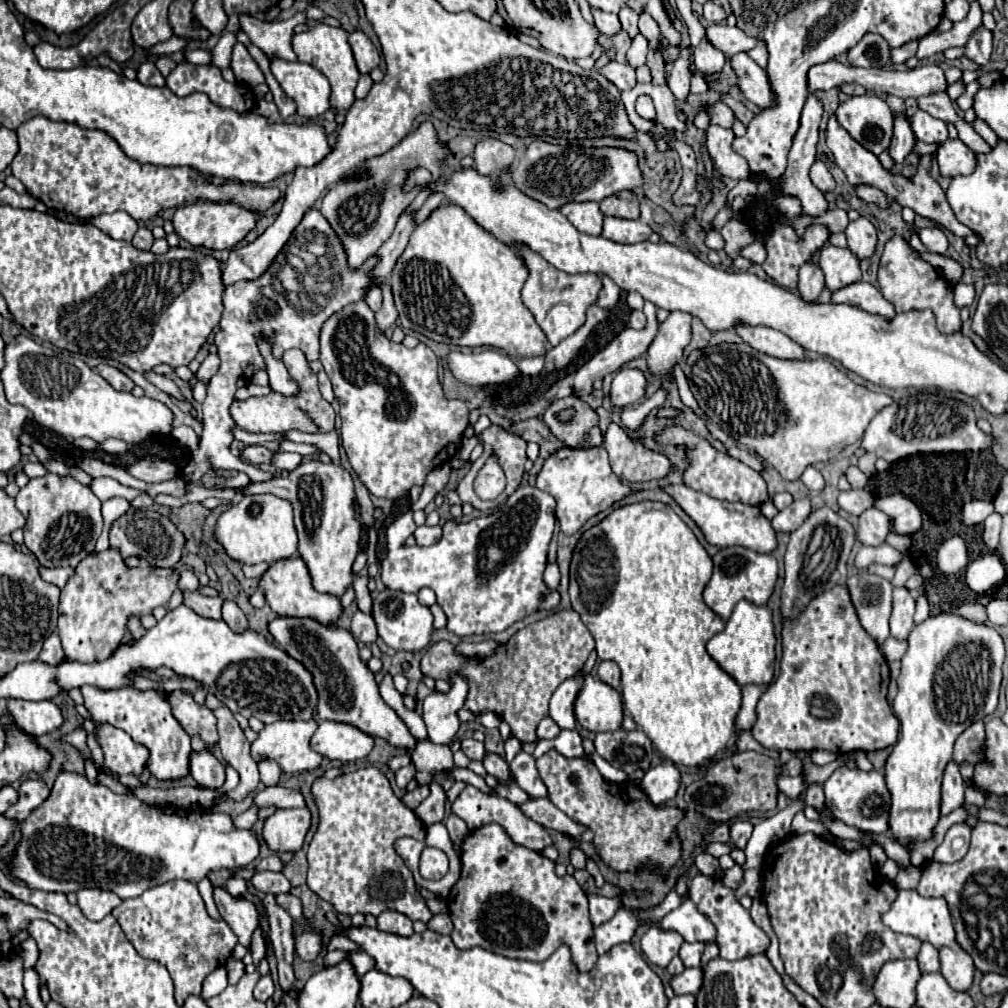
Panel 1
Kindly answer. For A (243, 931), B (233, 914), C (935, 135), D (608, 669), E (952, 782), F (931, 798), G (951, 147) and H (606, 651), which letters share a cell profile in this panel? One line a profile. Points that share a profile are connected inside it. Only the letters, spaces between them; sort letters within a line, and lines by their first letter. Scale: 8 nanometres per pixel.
A B
C
D
E
F
G
H

